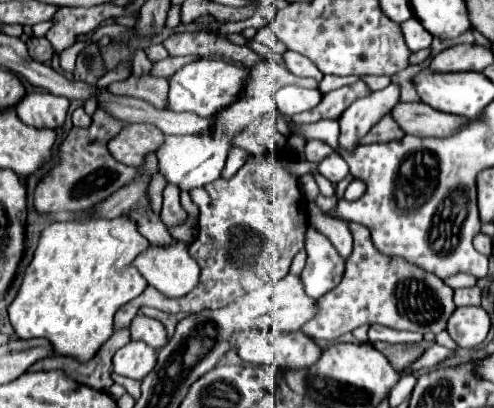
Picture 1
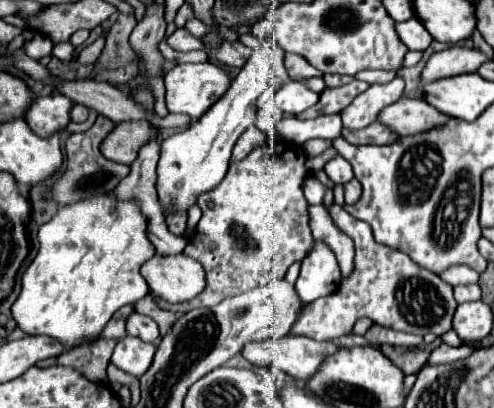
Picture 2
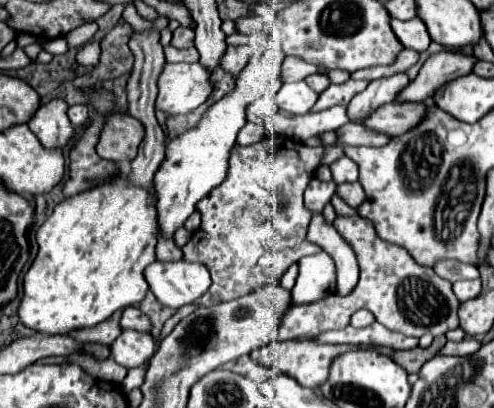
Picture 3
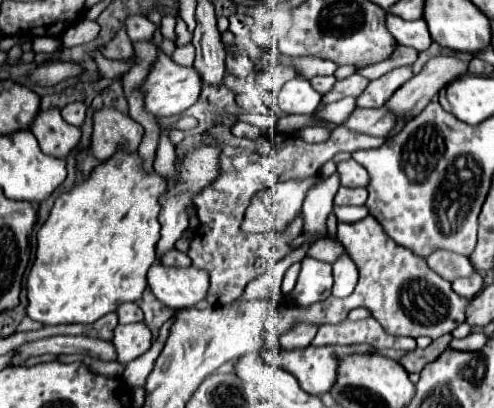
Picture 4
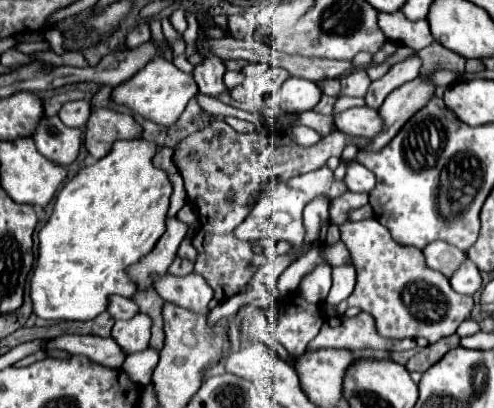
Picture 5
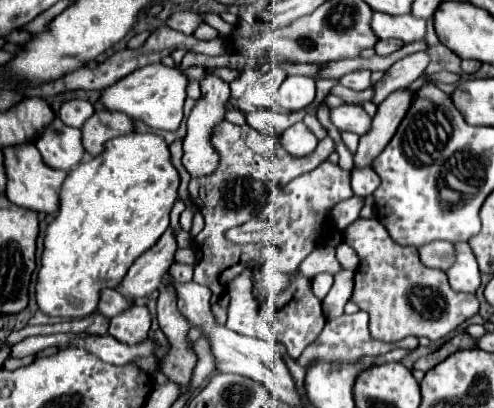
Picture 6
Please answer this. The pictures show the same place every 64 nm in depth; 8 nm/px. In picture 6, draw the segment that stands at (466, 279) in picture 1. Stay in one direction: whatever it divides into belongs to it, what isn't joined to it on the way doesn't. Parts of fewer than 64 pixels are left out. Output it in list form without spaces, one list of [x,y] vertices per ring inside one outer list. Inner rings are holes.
[[[430,242],[426,246],[420,246],[418,254],[420,254],[422,264],[426,264],[428,268],[446,270],[452,264],[452,260],[454,260],[452,258],[454,248],[448,242]]]

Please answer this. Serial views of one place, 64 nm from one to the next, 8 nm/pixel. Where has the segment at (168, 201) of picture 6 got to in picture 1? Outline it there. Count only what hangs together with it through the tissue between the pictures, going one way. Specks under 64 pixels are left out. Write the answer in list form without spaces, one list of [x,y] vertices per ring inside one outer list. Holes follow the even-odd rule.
[[[94,208],[72,212],[68,220],[56,220],[46,226],[40,234],[40,244],[34,252],[30,266],[24,272],[22,286],[18,290],[16,300],[10,304],[8,314],[10,322],[20,338],[38,338],[44,336],[52,342],[56,354],[70,354],[78,360],[90,360],[98,348],[112,336],[112,320],[116,310],[140,296],[148,282],[140,276],[140,272],[132,266],[136,256],[144,252],[150,242],[140,236],[136,224],[128,220],[128,216],[118,216],[116,220],[102,220],[92,216]]]

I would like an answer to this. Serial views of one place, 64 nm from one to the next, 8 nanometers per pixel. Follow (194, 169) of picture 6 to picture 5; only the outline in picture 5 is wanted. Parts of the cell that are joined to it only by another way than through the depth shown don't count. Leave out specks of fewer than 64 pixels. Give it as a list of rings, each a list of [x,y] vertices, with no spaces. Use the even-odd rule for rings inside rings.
[[[206,54],[206,60],[194,68],[194,80],[198,84],[198,90],[204,92],[206,96],[218,98],[222,92],[228,90],[222,80],[224,72],[226,72],[226,68],[224,68],[222,60],[212,54]]]

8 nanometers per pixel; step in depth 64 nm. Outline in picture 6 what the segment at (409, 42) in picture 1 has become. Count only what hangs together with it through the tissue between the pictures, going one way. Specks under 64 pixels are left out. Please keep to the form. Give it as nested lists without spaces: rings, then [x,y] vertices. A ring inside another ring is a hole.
[[[372,12],[370,26],[378,38],[398,38],[406,44],[414,40],[424,40],[426,32],[426,20],[416,18],[412,14],[388,16],[384,12]]]

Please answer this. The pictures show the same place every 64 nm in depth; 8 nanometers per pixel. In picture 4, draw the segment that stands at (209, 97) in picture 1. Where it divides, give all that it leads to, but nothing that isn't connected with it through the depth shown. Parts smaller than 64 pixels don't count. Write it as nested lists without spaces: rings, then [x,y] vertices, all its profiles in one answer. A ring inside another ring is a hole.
[[[156,28],[154,32],[154,44],[158,48],[156,64],[152,64],[152,72],[148,72],[148,80],[142,82],[140,88],[136,90],[144,96],[146,112],[150,112],[156,118],[170,118],[170,116],[180,116],[186,108],[190,108],[198,100],[200,90],[202,90],[202,80],[194,68],[184,68],[184,66],[174,64],[160,48],[162,44],[160,40],[162,40],[162,34],[160,34],[160,28]]]

